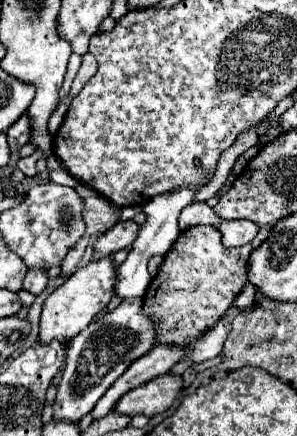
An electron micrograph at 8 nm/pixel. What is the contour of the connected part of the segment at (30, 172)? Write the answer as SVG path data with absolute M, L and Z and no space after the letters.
M34 152L34 154L26 156L26 158L20 158L20 160L16 162L16 168L22 170L26 176L36 176L36 160L46 158L46 156L48 156L48 154L44 154L44 152Z

